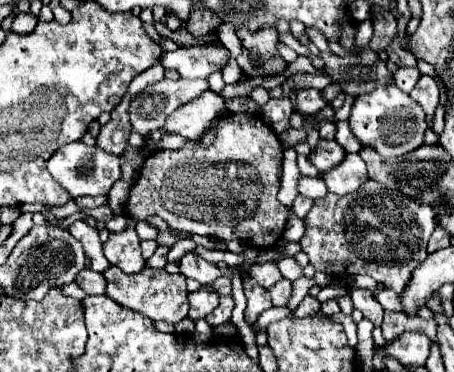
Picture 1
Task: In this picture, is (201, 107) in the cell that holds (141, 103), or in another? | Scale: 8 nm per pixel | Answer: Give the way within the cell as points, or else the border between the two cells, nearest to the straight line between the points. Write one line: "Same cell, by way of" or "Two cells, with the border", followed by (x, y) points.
Two cells, with the border (163, 129), (163, 125), (166, 125), (167, 117), (170, 117), (172, 112), (181, 108), (184, 104), (195, 100), (209, 89)

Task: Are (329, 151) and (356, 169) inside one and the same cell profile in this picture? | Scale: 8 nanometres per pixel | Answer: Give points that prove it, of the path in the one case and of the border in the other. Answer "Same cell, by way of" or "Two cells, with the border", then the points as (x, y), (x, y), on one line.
Two cells, with the border (321, 173), (329, 172), (332, 168), (339, 166), (344, 161), (344, 158), (347, 156), (347, 153)

